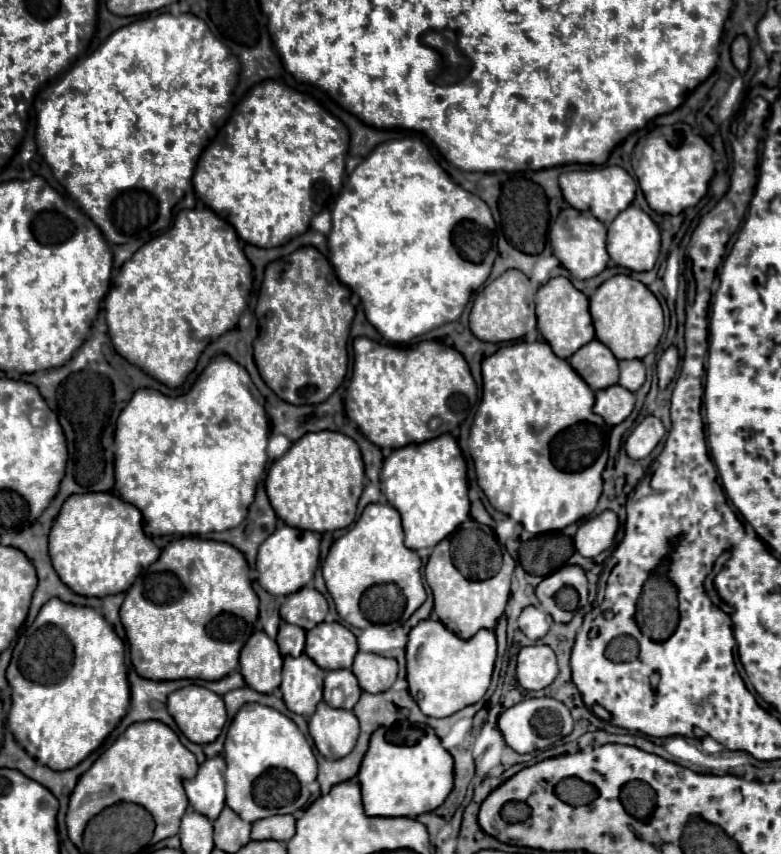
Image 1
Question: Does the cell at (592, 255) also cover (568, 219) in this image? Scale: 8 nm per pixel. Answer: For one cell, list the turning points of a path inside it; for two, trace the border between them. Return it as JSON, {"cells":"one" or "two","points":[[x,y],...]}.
{"cells":"one","points":[[587,243]]}

